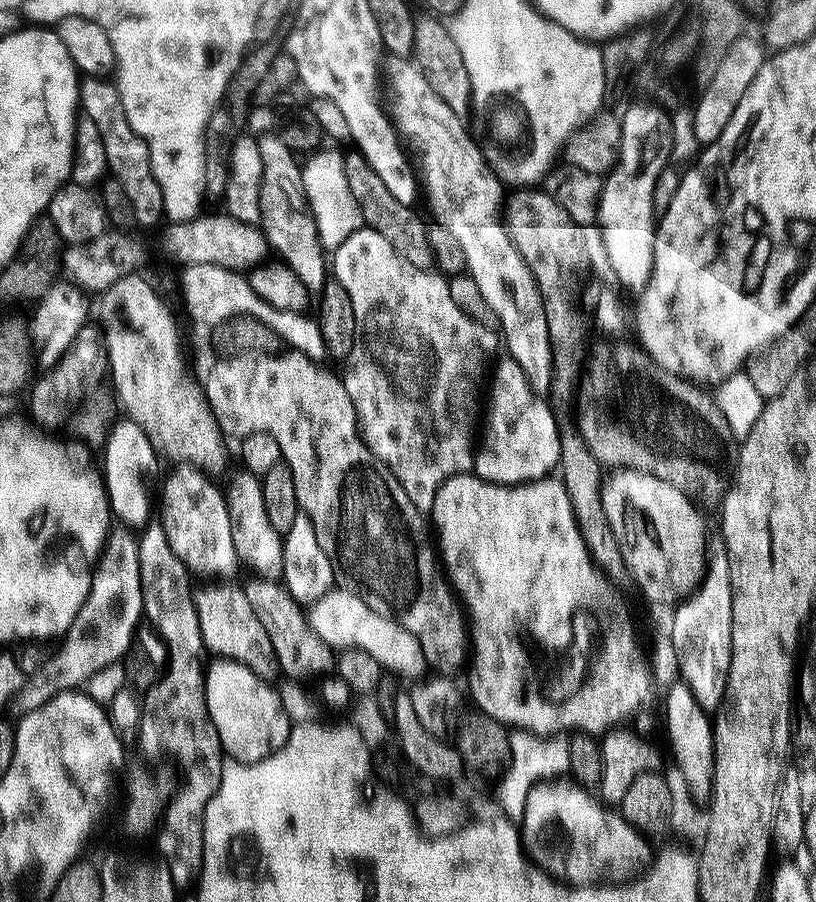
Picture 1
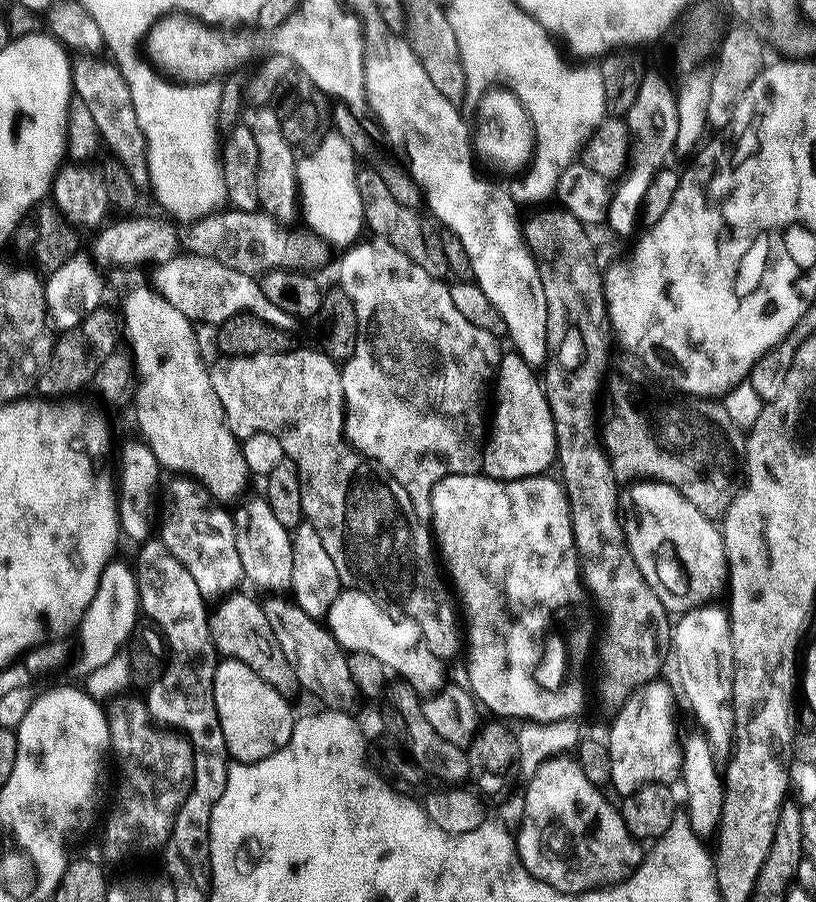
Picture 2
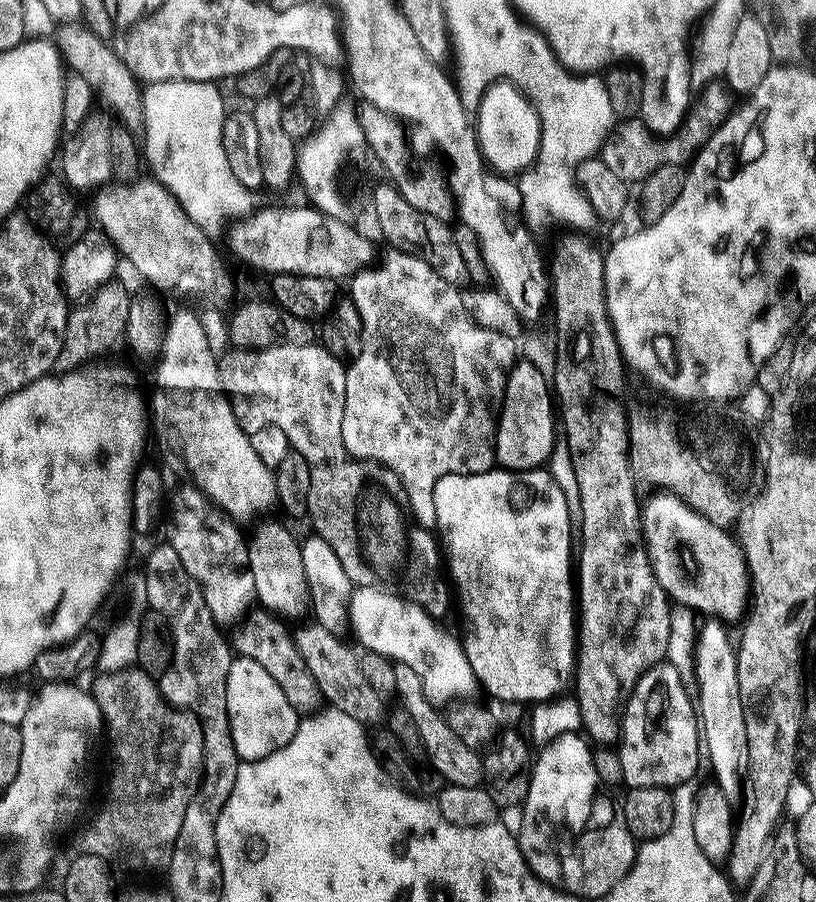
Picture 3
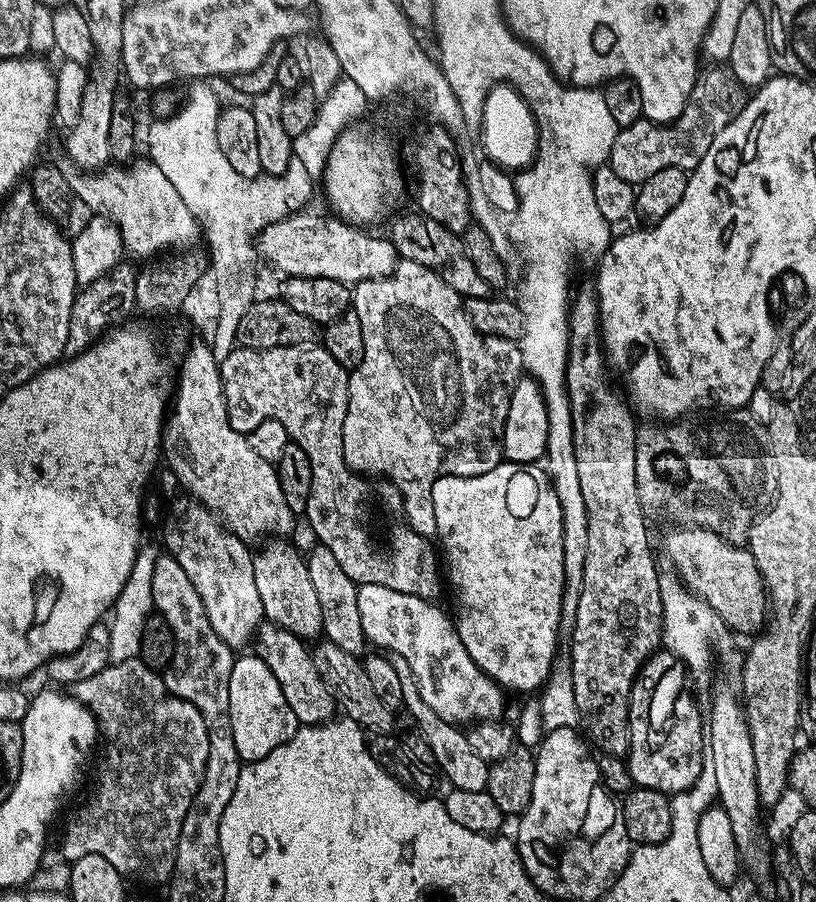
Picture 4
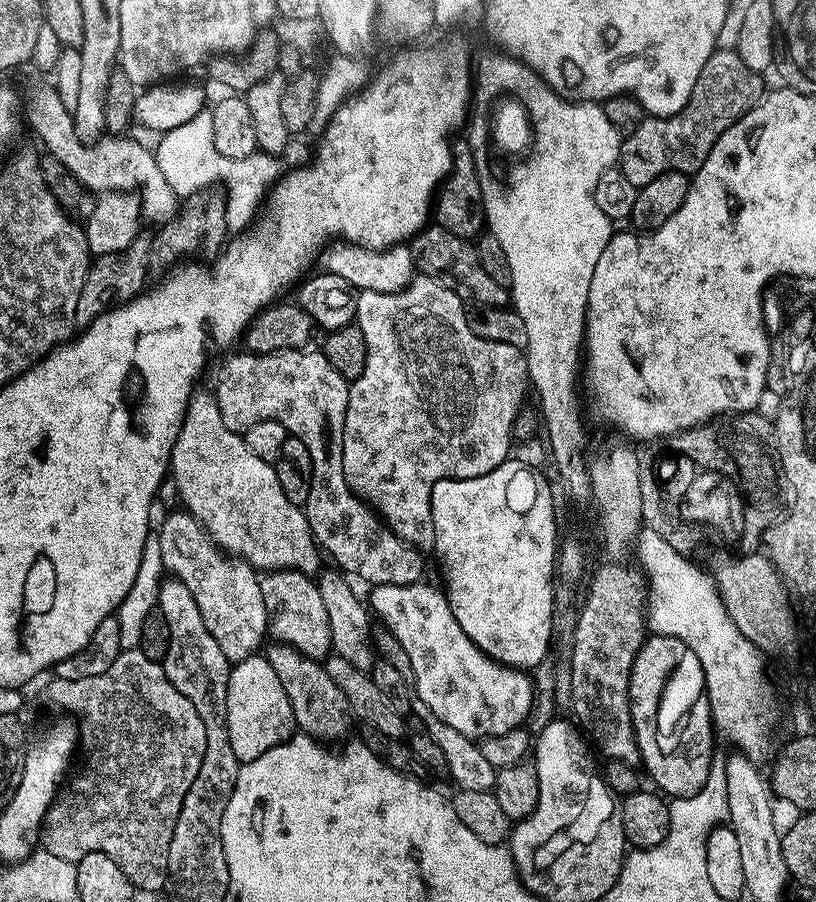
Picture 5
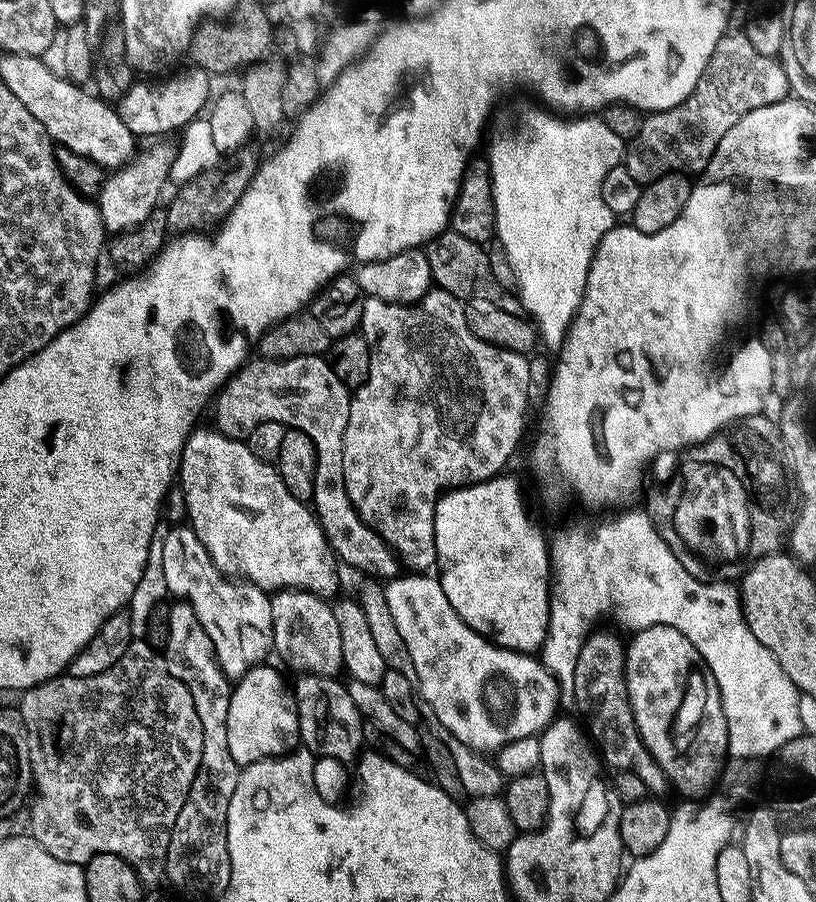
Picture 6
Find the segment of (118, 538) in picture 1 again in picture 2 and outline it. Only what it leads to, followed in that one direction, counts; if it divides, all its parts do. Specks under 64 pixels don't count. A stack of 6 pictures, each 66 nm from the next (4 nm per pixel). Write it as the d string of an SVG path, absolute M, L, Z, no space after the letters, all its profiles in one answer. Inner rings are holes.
M114 558L103 568L95 596L90 606L84 611L76 628L80 648L78 650L78 663L75 670L81 676L92 674L95 670L112 660L113 656L121 653L125 644L131 639L133 629L140 616L139 596L137 594L137 582L133 567Z

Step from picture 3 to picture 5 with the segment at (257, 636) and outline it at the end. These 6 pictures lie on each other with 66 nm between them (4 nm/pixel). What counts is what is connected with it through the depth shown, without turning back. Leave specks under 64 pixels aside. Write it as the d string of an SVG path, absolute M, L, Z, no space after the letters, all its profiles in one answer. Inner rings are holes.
M279 642L270 644L267 645L268 652L266 648L266 659L270 662L270 666L274 666L274 674L278 674L278 682L282 682L286 698L290 698L296 728L303 735L312 736L321 742L340 739L343 741L349 735L348 727L354 724L352 707L350 702L346 702L346 694L342 694L342 690L334 686L334 678L330 678L327 667L319 660L303 656L290 644Z

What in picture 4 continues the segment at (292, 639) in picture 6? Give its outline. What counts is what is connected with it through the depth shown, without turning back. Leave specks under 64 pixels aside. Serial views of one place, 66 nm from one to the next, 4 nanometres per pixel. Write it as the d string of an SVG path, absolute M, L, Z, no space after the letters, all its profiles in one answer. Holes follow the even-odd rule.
M272 538L263 545L261 552L257 551L252 557L254 566L254 586L258 586L258 598L262 598L262 610L265 617L271 623L290 630L294 635L299 636L305 642L312 642L312 639L323 633L322 606L318 603L318 593L314 591L314 585L310 582L310 570L308 561L292 544L287 544L287 539Z

